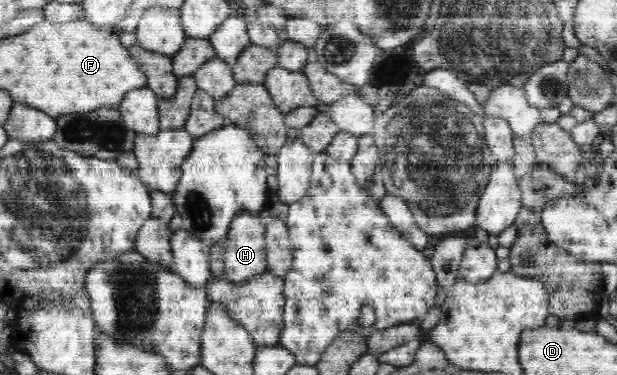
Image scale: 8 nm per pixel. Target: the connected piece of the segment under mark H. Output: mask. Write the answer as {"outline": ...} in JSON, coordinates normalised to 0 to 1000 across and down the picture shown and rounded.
{"outline":[[[407,563],[387,565],[376,587],[374,608],[365,635],[363,739],[384,765],[400,760],[417,736],[434,720],[431,696],[429,568],[410,571]]]}

